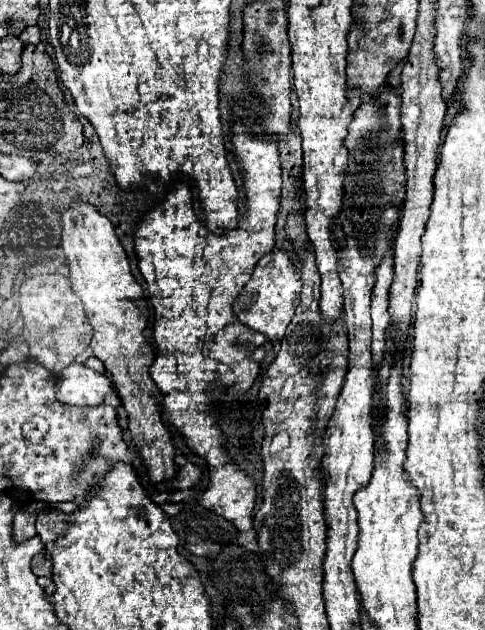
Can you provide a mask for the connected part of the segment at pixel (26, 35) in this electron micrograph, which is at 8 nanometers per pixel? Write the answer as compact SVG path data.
M28 26L22 34L20 34L20 40L24 44L40 44L40 28L38 26Z

